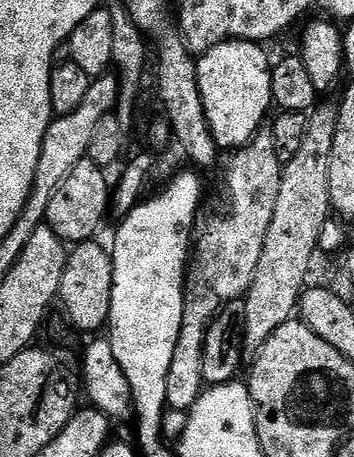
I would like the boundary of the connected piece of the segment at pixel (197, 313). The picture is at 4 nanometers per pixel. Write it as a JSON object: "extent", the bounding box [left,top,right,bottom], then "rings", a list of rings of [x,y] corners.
{"extent":[166,124,284,412],"rings":[[[263,124],[262,127],[260,127],[260,129],[256,132],[256,136],[252,136],[252,140],[248,144],[244,144],[241,148],[239,148],[239,150],[233,151],[233,153],[229,155],[229,158],[230,163],[228,163],[226,166],[226,211],[224,211],[223,214],[219,216],[219,218],[212,219],[210,222],[210,227],[208,227],[207,230],[199,236],[199,238],[197,235],[196,245],[193,247],[192,257],[189,259],[188,262],[188,269],[186,271],[186,284],[184,287],[184,320],[180,324],[180,340],[176,344],[176,353],[172,355],[172,368],[168,368],[168,388],[166,389],[166,404],[170,410],[184,410],[189,412],[190,409],[196,404],[196,400],[199,398],[199,396],[202,395],[204,389],[204,340],[206,339],[206,333],[208,332],[208,328],[210,327],[210,325],[212,325],[212,323],[214,322],[214,317],[216,317],[216,315],[218,315],[218,313],[220,313],[221,310],[223,310],[223,308],[229,304],[229,302],[239,301],[239,299],[241,299],[243,295],[245,295],[246,290],[252,284],[252,276],[256,276],[256,264],[260,264],[260,252],[264,252],[264,236],[268,236],[268,224],[272,224],[272,212],[276,208],[276,196],[278,195],[278,193],[280,193],[280,176],[282,175],[282,167],[284,164],[280,160],[280,156],[276,156],[274,138],[272,137],[272,128],[269,124]]]}

